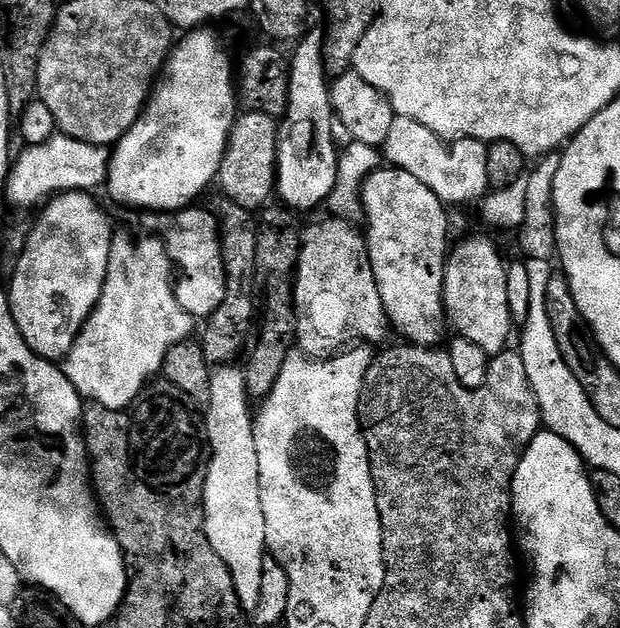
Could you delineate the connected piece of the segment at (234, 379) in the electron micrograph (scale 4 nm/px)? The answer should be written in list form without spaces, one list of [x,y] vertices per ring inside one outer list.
[[[237,364],[217,366],[210,374],[210,401],[204,407],[204,432],[208,442],[206,466],[206,490],[202,504],[206,506],[206,534],[212,551],[224,559],[236,587],[243,610],[252,611],[260,599],[260,575],[268,560],[266,532],[264,531],[264,507],[260,503],[260,459],[254,438],[254,417],[251,400],[246,396],[246,377]]]

